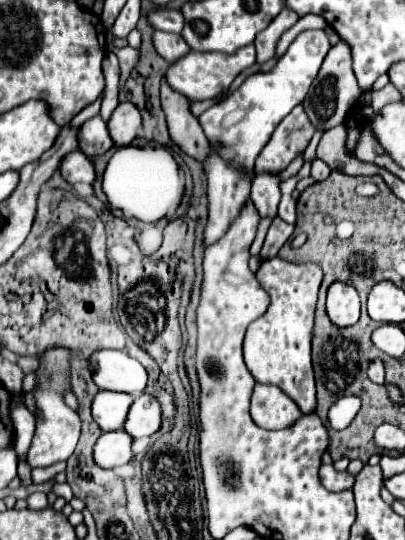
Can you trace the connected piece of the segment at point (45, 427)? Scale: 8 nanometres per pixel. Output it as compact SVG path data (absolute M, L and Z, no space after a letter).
M50 347L40 357L40 367L36 369L38 385L32 391L34 401L38 401L38 411L36 411L36 433L28 451L30 467L50 467L58 461L66 461L76 449L80 437L80 417L64 403L64 393L72 391L70 361L72 353L62 347Z

